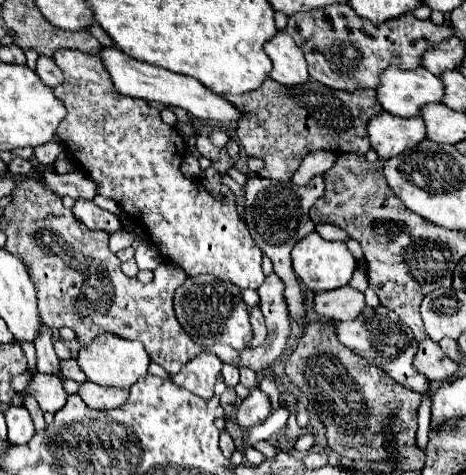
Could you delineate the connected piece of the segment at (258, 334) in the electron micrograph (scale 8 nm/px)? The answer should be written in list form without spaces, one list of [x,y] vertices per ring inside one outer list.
[[[253,307],[251,315],[253,315],[253,341],[249,347],[259,347],[259,345],[263,345],[263,339],[267,339],[265,319],[263,319],[263,313],[259,307]]]

